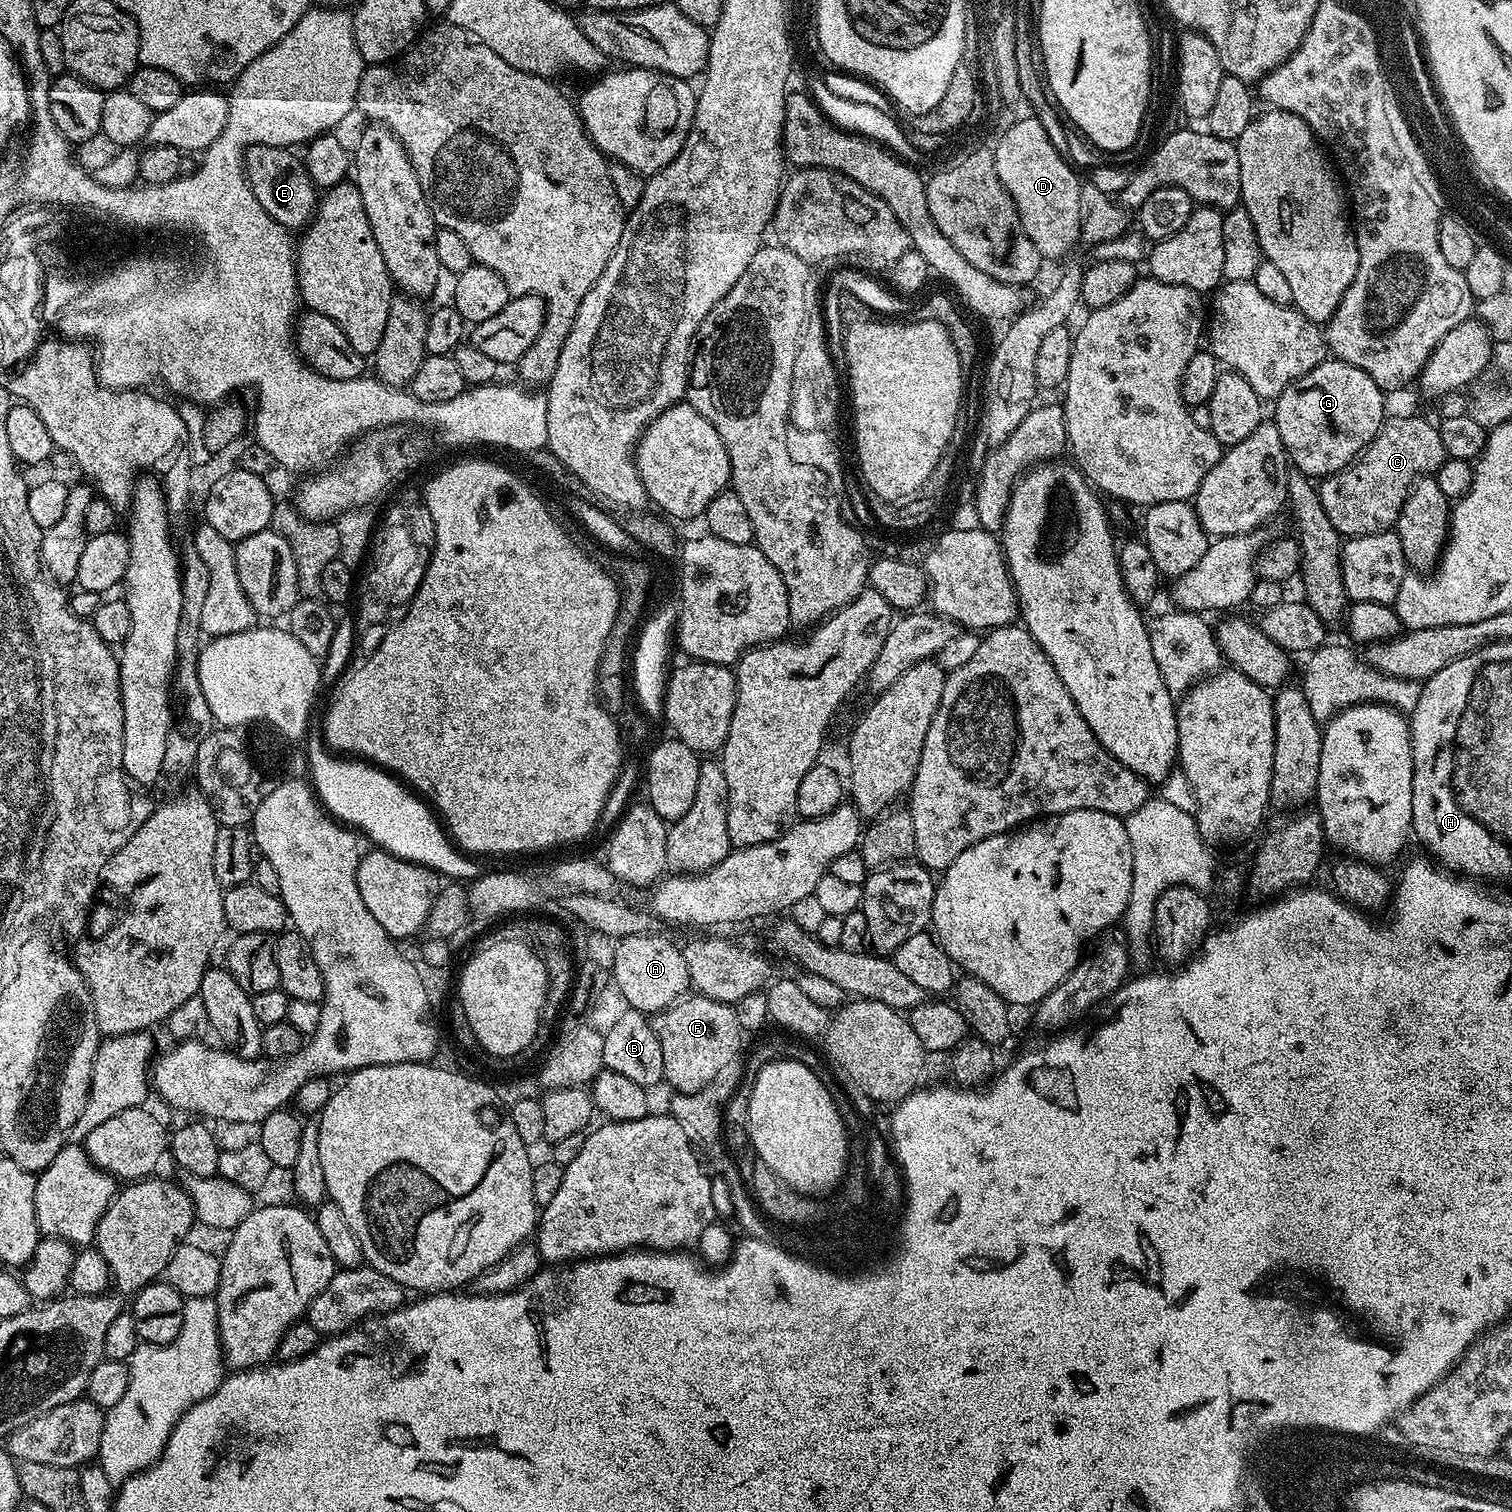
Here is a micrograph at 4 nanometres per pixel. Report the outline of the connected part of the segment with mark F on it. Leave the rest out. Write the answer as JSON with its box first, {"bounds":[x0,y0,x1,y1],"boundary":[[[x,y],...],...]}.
{"bounds":[651,994,742,1093],"boundary":[[[692,994],[663,1012],[655,1013],[651,1022],[662,1046],[664,1080],[670,1087],[676,1088],[672,1090],[677,1093],[702,1090],[710,1082],[710,1078],[714,1078],[714,1074],[718,1074],[722,1066],[733,1063],[740,1052],[742,1029],[733,1005]]]}

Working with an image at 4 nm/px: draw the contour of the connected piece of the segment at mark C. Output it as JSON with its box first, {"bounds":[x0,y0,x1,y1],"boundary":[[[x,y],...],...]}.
{"bounds":[1318,416,1447,538],"boundary":[[[1396,416],[1393,420],[1392,417],[1385,419],[1379,434],[1365,446],[1364,451],[1348,467],[1319,481],[1318,491],[1322,510],[1326,510],[1326,518],[1330,518],[1334,530],[1338,530],[1344,538],[1393,531],[1396,519],[1402,514],[1402,506],[1412,493],[1414,485],[1423,476],[1436,473],[1447,459],[1446,446],[1442,446],[1440,430],[1435,423],[1431,424],[1420,416]]]}

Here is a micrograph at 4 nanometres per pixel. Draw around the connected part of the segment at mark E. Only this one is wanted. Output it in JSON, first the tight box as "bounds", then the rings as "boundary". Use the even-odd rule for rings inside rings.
{"bounds":[244,144,318,230],"boundary":[[[251,144],[244,151],[244,177],[249,190],[254,194],[254,198],[258,198],[258,206],[262,206],[262,210],[266,210],[266,214],[270,214],[270,218],[274,218],[274,222],[278,222],[286,230],[303,229],[312,219],[318,203],[318,189],[304,168],[303,159],[294,153],[292,148],[277,150],[274,146],[265,144]]]}

